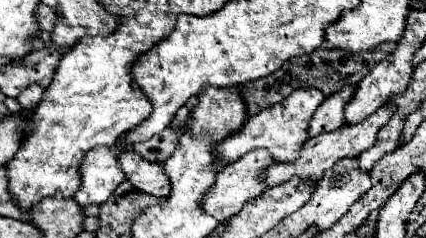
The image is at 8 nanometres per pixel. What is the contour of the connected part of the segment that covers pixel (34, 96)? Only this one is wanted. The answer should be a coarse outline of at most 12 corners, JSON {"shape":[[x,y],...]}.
{"shape":[[40,84],[28,86],[16,100],[30,110],[42,100],[44,88]]}

